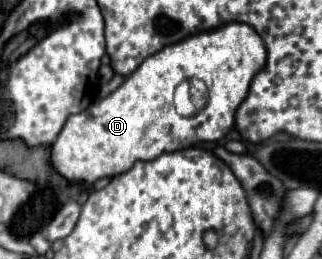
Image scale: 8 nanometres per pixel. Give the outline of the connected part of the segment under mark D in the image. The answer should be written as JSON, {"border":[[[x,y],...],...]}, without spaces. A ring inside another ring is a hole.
{"border":[[[239,22],[225,24],[223,28],[215,28],[211,32],[199,32],[181,42],[169,44],[167,48],[143,60],[143,64],[133,74],[129,74],[115,92],[105,96],[103,100],[93,102],[87,110],[69,116],[61,134],[51,144],[51,162],[55,170],[61,176],[65,176],[69,182],[93,184],[99,178],[127,172],[137,160],[155,160],[163,152],[191,148],[199,142],[217,142],[223,136],[227,136],[227,132],[233,128],[235,110],[245,100],[251,86],[251,78],[265,68],[265,62],[267,62],[267,48],[261,36],[249,24],[239,24]],[[189,78],[192,78],[190,79],[191,94],[195,96],[195,116],[181,116],[175,110],[173,94],[175,88]],[[206,88],[209,92],[207,104],[205,104],[206,99],[202,100],[200,95],[201,93],[205,95]]]}

